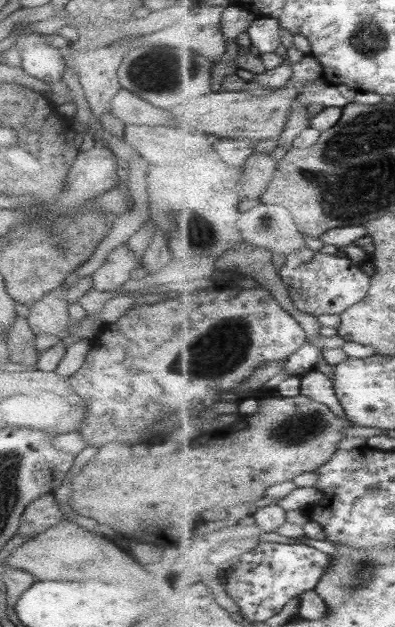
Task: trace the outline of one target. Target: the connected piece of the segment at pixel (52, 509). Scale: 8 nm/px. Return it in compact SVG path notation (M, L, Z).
M43 494L27 506L20 519L17 535L31 540L36 535L46 532L49 528L59 525L65 519L54 494Z

